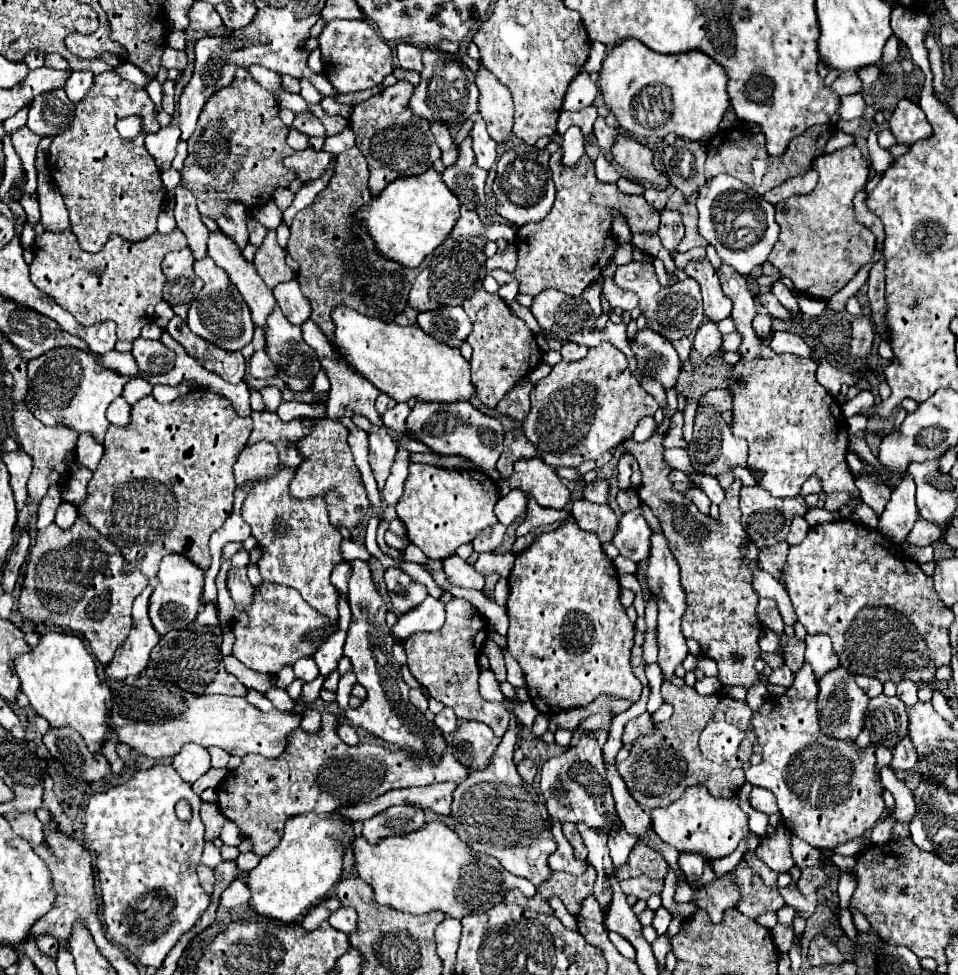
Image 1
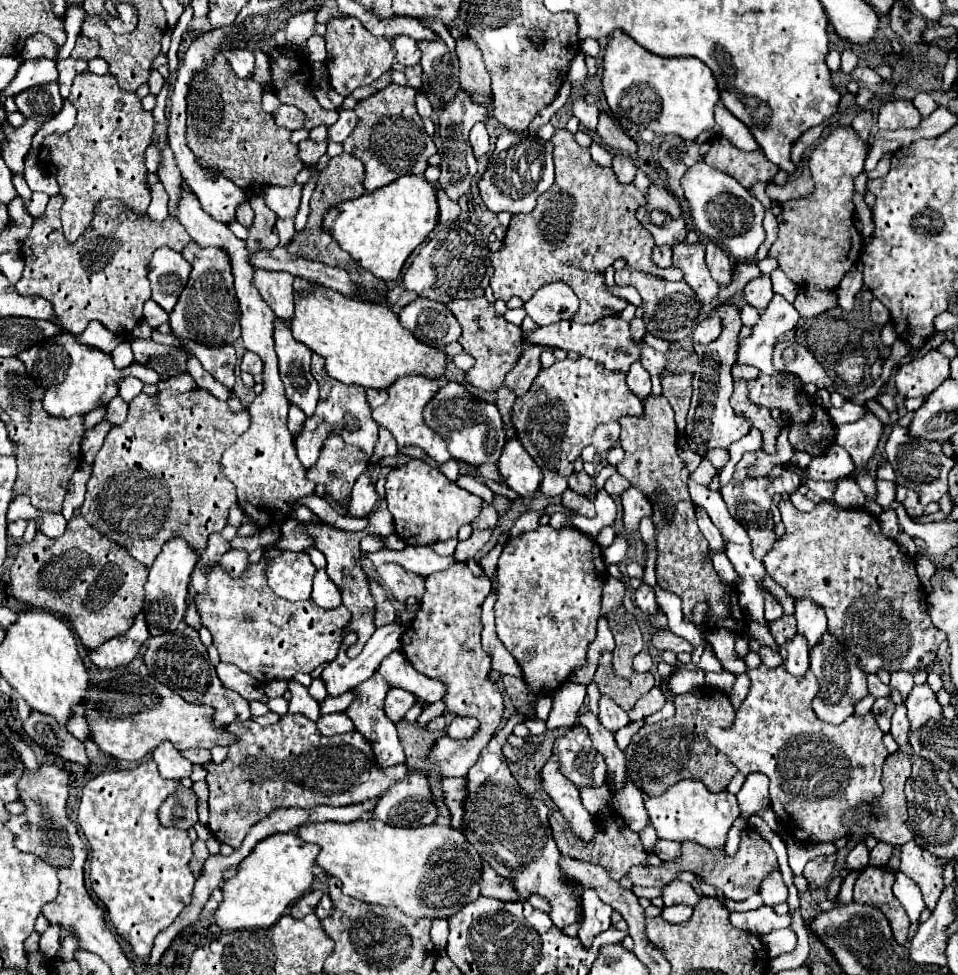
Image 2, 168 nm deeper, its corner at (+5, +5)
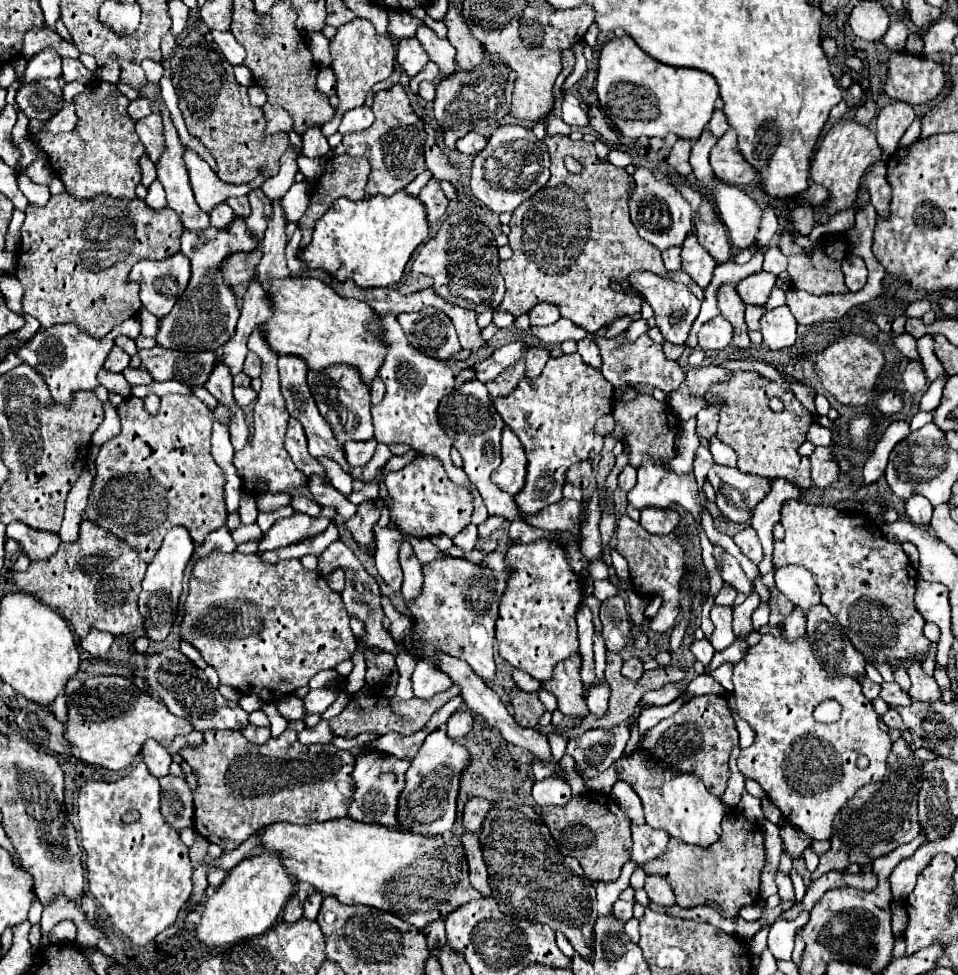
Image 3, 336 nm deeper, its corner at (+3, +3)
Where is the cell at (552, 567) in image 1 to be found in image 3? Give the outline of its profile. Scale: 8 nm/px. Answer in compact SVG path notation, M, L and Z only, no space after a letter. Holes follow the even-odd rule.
M536 539L532 543L514 543L506 551L506 565L508 565L508 585L506 591L502 593L496 619L498 653L512 667L526 671L528 675L544 683L546 679L550 679L556 663L580 651L576 613L582 605L582 577L578 577L578 573L570 567L566 549L562 545L554 545L550 539Z

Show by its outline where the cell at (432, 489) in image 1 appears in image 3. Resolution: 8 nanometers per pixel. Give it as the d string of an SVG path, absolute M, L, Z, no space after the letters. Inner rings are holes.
M416 455L414 461L400 471L386 475L386 487L392 499L390 517L398 529L402 529L410 537L428 539L434 535L448 535L454 537L460 533L466 525L470 525L472 519L472 495L450 483L442 463L430 455Z

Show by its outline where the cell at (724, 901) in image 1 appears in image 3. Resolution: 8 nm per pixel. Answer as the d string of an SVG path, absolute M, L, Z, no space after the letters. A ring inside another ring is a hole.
M650 875L650 877L646 877L644 891L648 893L650 901L656 903L656 905L666 907L666 905L674 905L674 903L676 903L672 887L670 887L662 877L658 877L658 875Z

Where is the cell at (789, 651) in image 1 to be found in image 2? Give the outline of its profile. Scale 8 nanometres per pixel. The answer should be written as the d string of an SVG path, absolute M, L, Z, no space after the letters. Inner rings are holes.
M782 615L780 619L768 623L772 637L776 639L776 643L786 643L796 635L796 619L794 615Z

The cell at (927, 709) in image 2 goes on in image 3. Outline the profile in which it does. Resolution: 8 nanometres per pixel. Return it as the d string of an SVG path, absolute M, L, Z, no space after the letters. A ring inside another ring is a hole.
M912 663L908 667L908 675L912 679L912 687L908 691L910 699L912 701L926 701L926 703L932 703L932 701L938 701L940 699L940 691L938 691L938 685L936 685L936 679L926 675L920 667L920 663Z

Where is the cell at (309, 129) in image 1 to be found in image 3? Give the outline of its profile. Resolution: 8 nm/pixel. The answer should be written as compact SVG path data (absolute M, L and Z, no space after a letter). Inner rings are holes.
M266 103L262 107L264 115L266 115L266 131L268 133L278 133L278 131L292 131L294 125L292 125L292 119L290 115L278 107L278 105L272 105L272 103Z

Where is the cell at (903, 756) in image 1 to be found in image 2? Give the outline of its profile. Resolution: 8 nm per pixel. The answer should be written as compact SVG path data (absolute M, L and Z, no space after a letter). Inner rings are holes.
M891 687L890 697L892 697L894 709L896 709L894 715L892 715L890 733L892 733L894 741L900 747L904 747L904 745L908 745L908 729L910 729L910 721L907 719L907 709L904 699L900 697L900 693L893 687Z

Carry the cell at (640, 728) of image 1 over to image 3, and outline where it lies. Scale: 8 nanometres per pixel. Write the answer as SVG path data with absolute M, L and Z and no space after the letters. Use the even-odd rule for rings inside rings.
M606 681L596 687L590 687L588 695L586 695L586 703L588 703L590 713L596 717L604 717L608 711L608 699L610 699L610 687Z

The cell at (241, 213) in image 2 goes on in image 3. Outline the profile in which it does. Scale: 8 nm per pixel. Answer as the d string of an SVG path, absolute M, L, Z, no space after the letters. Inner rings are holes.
M246 197L228 199L226 203L228 203L228 205L234 209L234 213L236 213L238 217L242 217L242 219L246 219L246 217L250 215L250 205L248 205L248 199L246 199Z

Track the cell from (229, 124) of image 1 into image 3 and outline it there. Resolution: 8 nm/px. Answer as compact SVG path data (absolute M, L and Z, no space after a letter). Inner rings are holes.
M190 33L182 43L176 47L172 59L172 81L178 91L180 111L184 115L188 133L202 141L202 145L212 153L218 165L218 177L224 183L250 183L258 175L274 177L280 169L280 157L290 149L288 133L266 135L266 119L260 107L250 105L248 87L242 87L230 63L218 45L214 43L212 35Z

